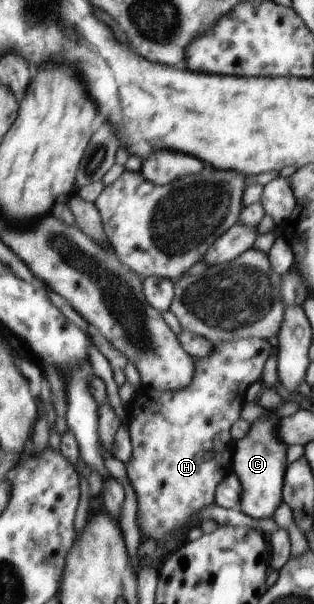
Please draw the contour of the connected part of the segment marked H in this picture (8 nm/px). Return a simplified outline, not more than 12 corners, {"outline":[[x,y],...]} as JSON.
{"outline":[[212,344],[128,406],[135,523],[164,545],[212,505],[273,344]]}

